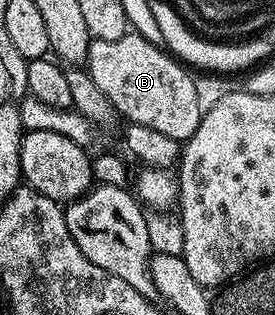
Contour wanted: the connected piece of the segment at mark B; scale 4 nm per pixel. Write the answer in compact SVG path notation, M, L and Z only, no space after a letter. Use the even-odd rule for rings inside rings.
M136 33L119 37L119 41L111 44L113 59L105 51L108 50L103 49L102 44L90 42L87 67L90 72L96 73L95 78L101 84L103 94L107 101L111 101L118 116L129 123L147 125L178 141L190 139L195 129L199 129L203 114L195 97L194 76L168 51L151 45L151 41ZM100 67L105 71L98 73ZM112 79L113 87L109 84Z

